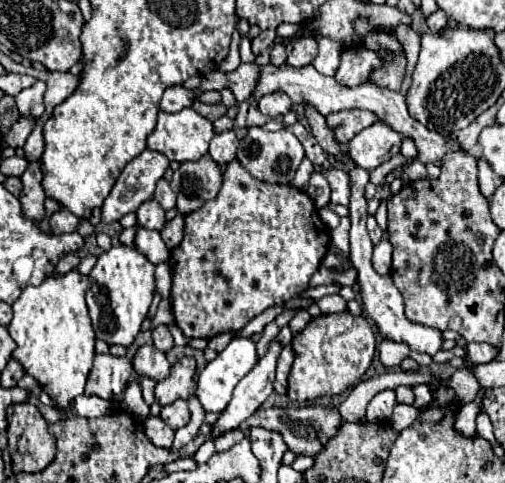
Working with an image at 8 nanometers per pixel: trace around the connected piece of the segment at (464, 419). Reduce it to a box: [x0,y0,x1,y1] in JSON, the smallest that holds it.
[454,389,484,437]

